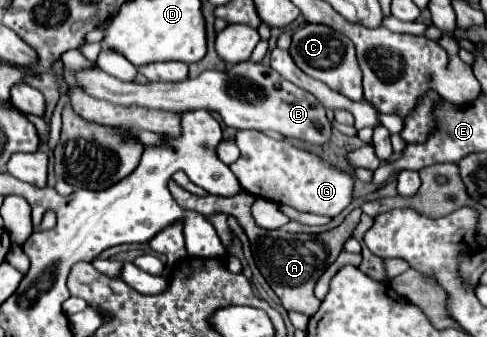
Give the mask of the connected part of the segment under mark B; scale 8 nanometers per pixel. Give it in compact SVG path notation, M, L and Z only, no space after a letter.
M240 62L230 66L228 72L208 70L202 72L198 78L188 78L184 82L174 84L122 82L118 78L112 78L98 66L74 72L74 78L88 96L118 106L144 106L152 110L168 110L178 114L184 114L188 110L210 110L218 112L224 124L236 130L274 130L286 138L298 138L308 144L326 144L332 138L332 126L326 118L324 106L320 106L320 102L316 102L312 94L300 90L298 86L292 86L292 82L276 74L276 70L272 70L266 64Z

